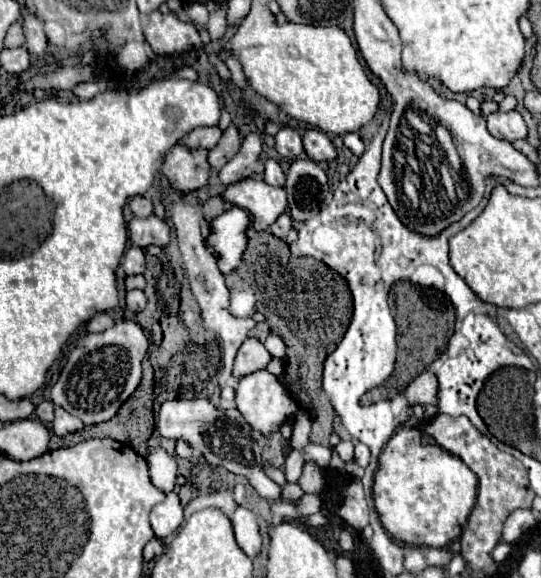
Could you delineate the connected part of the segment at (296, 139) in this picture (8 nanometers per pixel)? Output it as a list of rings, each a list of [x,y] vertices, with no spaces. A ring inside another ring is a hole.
[[[285,126],[285,128],[281,128],[277,134],[275,134],[275,150],[283,156],[283,158],[287,158],[287,160],[295,160],[295,158],[299,158],[301,156],[301,152],[303,152],[303,144],[301,144],[301,136],[293,130],[293,128],[289,128],[289,126]]]

